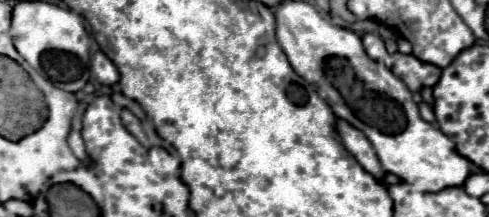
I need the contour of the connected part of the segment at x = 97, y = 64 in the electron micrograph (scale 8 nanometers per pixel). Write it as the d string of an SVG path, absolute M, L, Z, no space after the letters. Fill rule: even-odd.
M96 52L92 56L92 74L104 86L112 86L120 80L118 68L112 64L112 60L108 60L108 56L104 56L104 52Z

